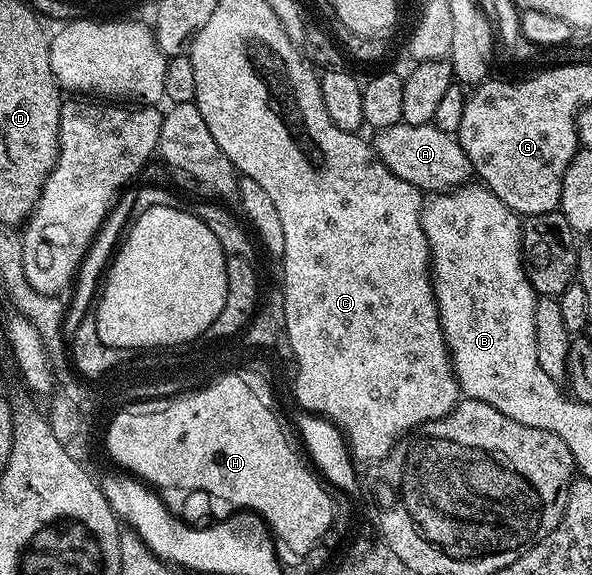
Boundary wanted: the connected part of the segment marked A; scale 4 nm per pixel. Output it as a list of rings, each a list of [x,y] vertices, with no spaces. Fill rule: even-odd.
[[[405,125],[386,127],[375,134],[374,148],[376,154],[394,171],[400,179],[416,186],[421,191],[435,195],[461,185],[469,184],[474,170],[466,151],[462,151],[459,141],[450,133],[444,133],[431,125]]]

